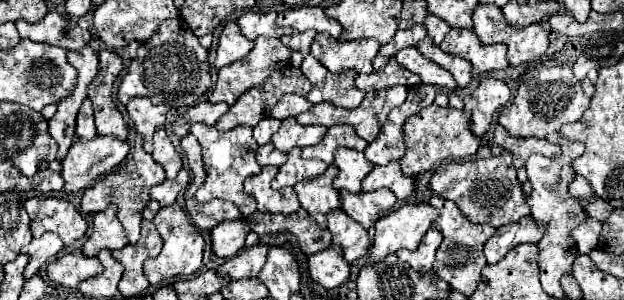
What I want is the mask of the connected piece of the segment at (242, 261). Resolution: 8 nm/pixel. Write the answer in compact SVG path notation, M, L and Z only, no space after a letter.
M254 245L250 249L240 251L232 259L224 261L216 273L218 275L228 275L230 279L244 279L244 277L258 277L260 269L266 263L266 253L268 245Z

